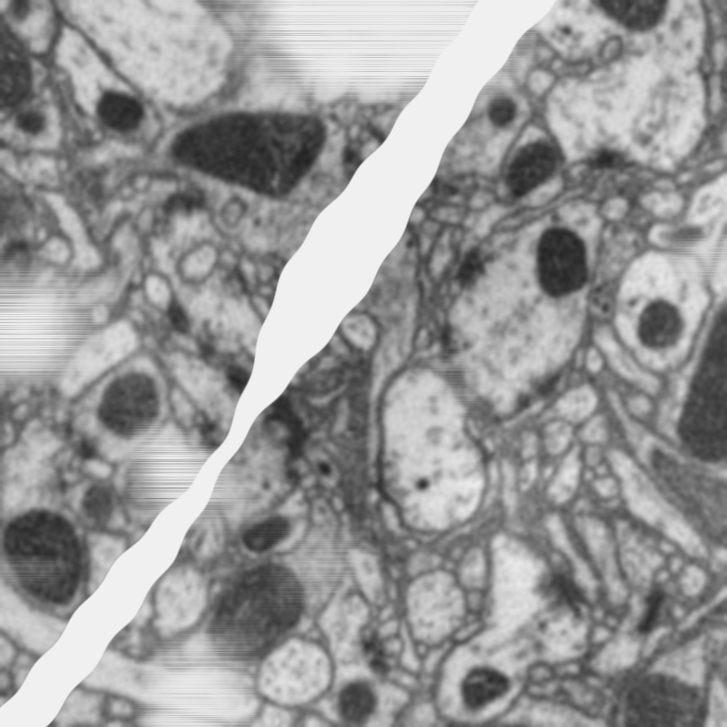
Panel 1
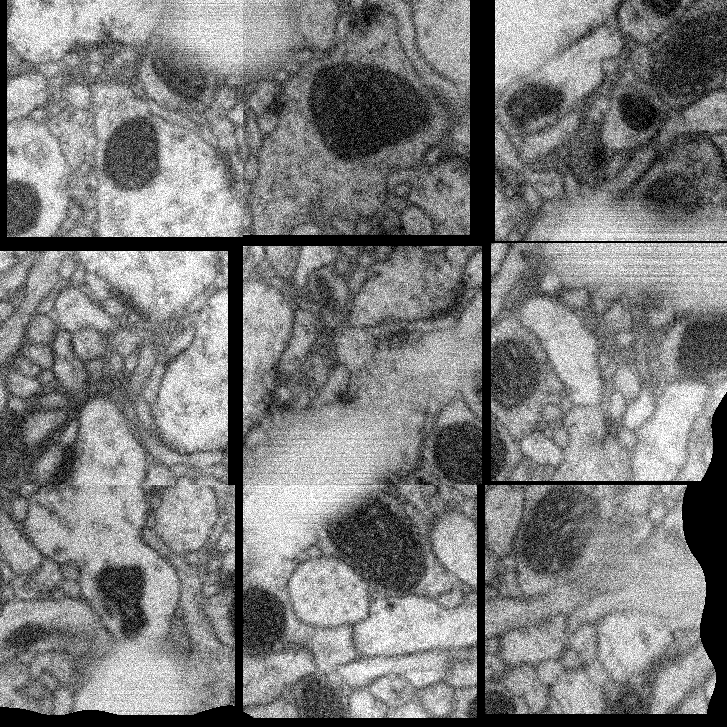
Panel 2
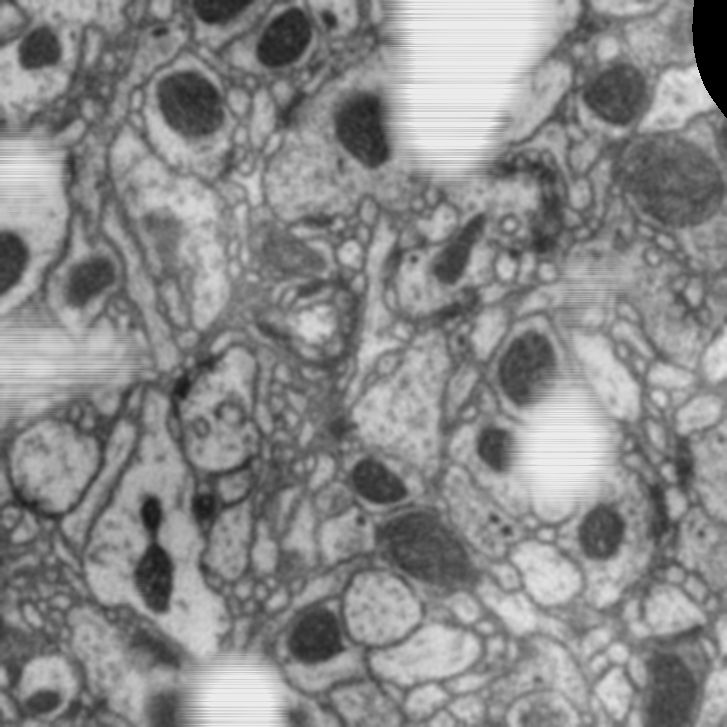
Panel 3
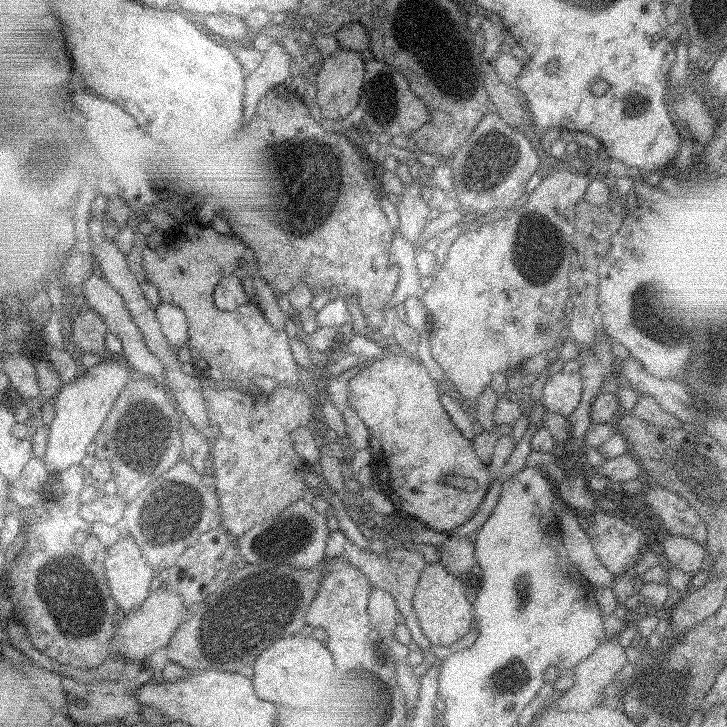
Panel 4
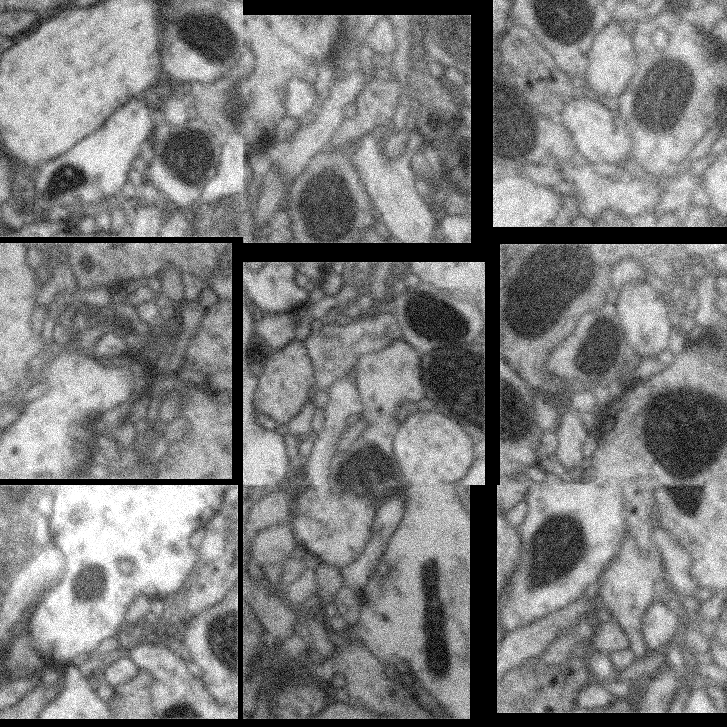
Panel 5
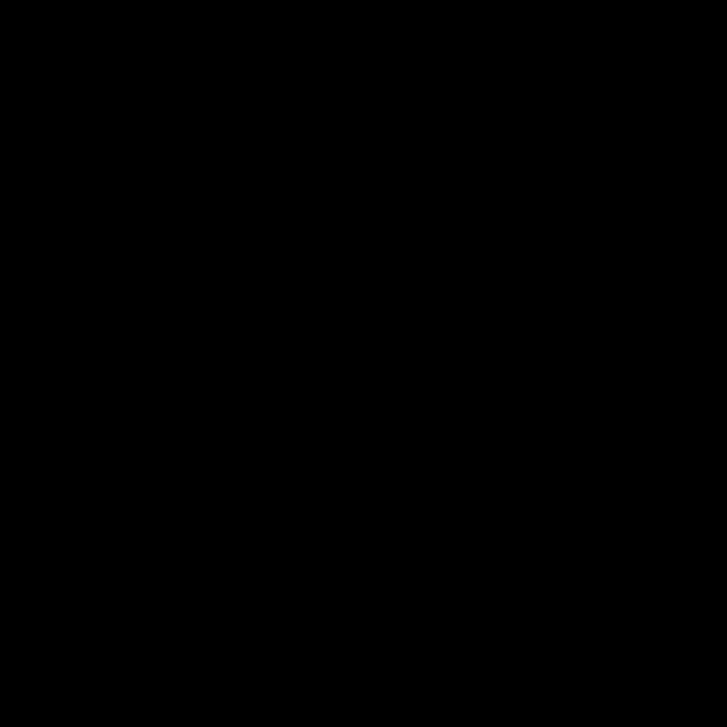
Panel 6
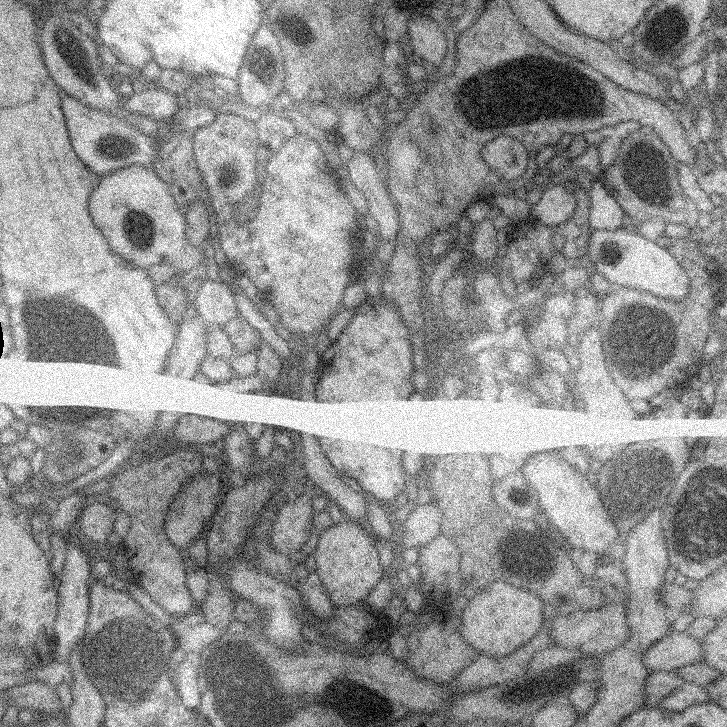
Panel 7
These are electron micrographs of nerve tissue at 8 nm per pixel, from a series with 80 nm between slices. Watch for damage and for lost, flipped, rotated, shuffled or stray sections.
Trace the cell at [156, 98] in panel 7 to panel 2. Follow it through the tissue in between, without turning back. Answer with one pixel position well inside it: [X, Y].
[21, 96]

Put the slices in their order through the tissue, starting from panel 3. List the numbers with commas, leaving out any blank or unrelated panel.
3, 5, 4, 2, 1, 7

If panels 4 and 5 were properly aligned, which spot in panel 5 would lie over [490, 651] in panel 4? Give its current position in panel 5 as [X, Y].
[463, 642]

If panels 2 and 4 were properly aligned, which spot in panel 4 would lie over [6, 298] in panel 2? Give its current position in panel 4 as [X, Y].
[631, 383]

